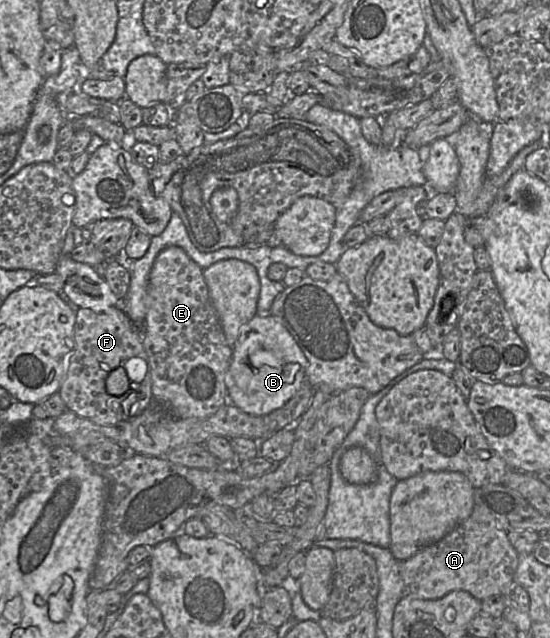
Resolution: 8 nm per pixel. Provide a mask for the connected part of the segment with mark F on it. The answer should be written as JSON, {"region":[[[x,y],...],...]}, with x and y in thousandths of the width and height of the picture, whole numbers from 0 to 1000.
{"region":[[[205,480],[189,489],[175,491],[160,483],[144,483],[138,489],[135,547],[124,561],[118,589],[105,611],[120,638],[140,650],[187,668],[211,666],[218,660],[255,650],[278,630],[269,583],[256,600],[236,597],[236,613],[222,622],[200,619],[191,602],[200,583],[225,575],[229,566],[240,560],[267,563],[258,520],[225,486]]]}

